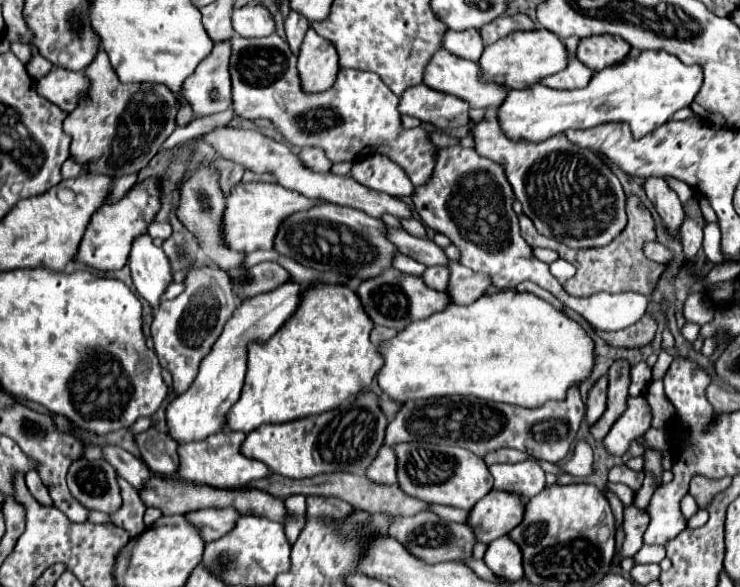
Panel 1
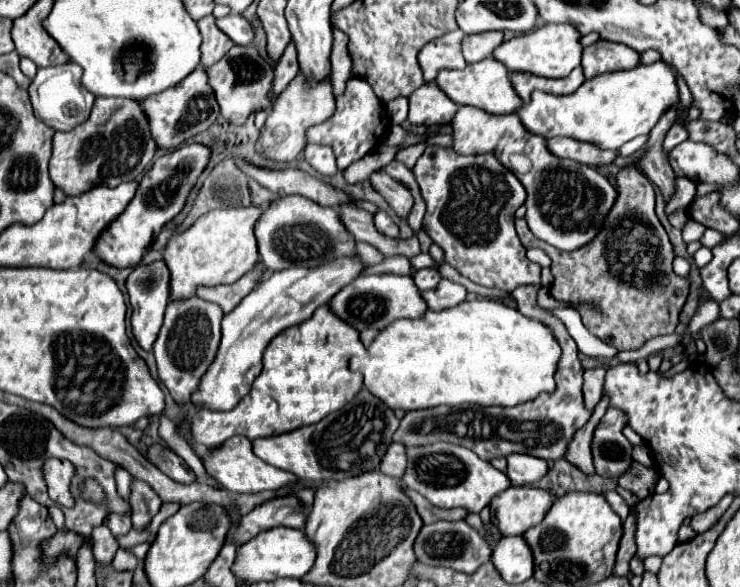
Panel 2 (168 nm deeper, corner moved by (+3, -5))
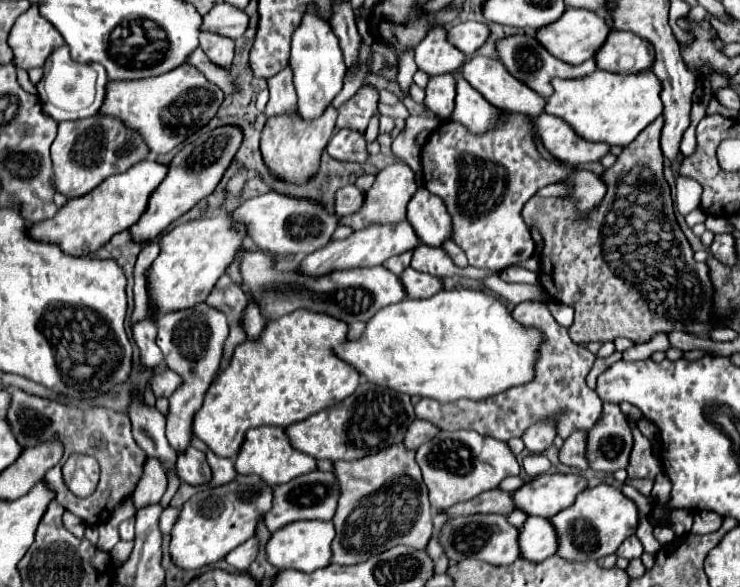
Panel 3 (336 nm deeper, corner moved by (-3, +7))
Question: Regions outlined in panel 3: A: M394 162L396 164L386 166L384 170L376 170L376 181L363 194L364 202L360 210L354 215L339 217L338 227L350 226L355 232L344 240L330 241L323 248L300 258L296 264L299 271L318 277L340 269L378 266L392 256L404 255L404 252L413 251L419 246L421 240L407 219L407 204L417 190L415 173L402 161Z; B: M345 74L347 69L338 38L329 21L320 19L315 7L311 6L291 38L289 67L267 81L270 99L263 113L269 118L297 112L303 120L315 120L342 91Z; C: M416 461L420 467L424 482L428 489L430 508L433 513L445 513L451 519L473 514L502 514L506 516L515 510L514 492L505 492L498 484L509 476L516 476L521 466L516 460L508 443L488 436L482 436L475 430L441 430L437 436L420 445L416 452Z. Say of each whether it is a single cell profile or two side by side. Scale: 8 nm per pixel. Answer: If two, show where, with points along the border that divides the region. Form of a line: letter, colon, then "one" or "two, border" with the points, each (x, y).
A: two, border (406, 219), (389, 223), (369, 223), (355, 231)
B: two, border (290, 67), (296, 97), (296, 111)
C: two, border (496, 488), (493, 487), (481, 491), (465, 501), (455, 503), (445, 512)

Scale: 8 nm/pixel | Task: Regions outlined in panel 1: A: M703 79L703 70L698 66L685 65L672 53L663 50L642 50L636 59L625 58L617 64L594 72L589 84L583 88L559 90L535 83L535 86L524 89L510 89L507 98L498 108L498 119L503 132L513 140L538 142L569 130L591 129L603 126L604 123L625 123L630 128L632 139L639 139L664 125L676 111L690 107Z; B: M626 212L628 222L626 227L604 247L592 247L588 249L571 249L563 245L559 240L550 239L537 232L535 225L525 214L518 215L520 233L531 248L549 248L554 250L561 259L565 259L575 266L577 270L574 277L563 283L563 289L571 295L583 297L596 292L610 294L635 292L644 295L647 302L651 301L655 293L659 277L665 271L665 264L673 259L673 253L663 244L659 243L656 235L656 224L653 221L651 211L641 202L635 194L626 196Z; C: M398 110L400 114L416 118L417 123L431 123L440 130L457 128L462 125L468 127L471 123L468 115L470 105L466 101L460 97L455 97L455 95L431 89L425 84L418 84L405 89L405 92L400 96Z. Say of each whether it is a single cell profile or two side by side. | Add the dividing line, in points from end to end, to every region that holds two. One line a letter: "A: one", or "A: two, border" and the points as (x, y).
A: one
B: two, border (656, 240), (648, 241), (642, 247), (642, 250), (648, 258), (664, 264)
C: one

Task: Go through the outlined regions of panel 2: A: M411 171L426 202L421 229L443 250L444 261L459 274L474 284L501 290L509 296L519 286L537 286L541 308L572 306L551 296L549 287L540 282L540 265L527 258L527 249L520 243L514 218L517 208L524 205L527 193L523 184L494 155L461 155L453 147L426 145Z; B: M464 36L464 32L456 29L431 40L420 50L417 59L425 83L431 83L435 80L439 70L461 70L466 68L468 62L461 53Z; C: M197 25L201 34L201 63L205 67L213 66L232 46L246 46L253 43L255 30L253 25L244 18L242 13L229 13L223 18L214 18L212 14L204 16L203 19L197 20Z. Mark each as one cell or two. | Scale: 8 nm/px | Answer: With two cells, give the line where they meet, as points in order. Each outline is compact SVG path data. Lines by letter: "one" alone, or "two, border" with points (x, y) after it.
A: one
B: one
C: two, border (216, 20), (216, 26), (234, 45)

